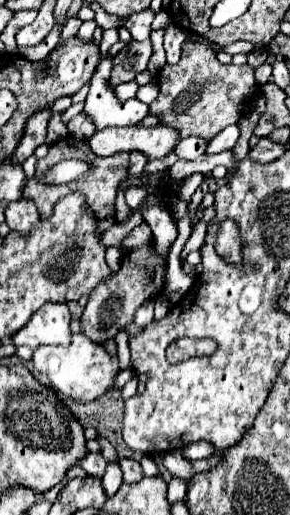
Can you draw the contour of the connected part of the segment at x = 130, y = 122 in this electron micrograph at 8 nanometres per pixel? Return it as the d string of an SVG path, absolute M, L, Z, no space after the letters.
M104 30L102 32L102 42L100 42L100 50L102 50L102 60L96 68L96 72L90 78L90 92L88 98L84 102L84 116L88 116L94 124L96 130L102 128L112 128L112 126L134 126L138 124L146 114L148 114L148 104L140 102L138 98L128 98L128 100L118 100L114 86L110 86L110 70L114 68L114 58L108 54L110 46L118 42L118 30Z

